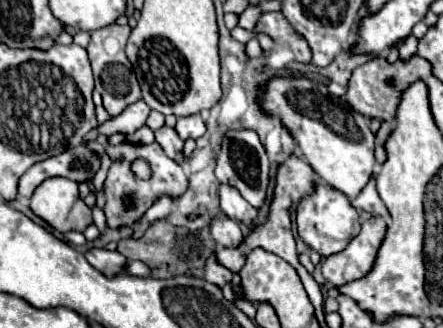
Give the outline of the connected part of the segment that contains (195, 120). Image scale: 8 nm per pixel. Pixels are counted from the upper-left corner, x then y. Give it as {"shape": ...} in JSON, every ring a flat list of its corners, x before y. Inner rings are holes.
{"shape":[[198,113,190,117,180,117,176,123,176,133,180,135,180,139,198,139,206,133,206,125]]}

